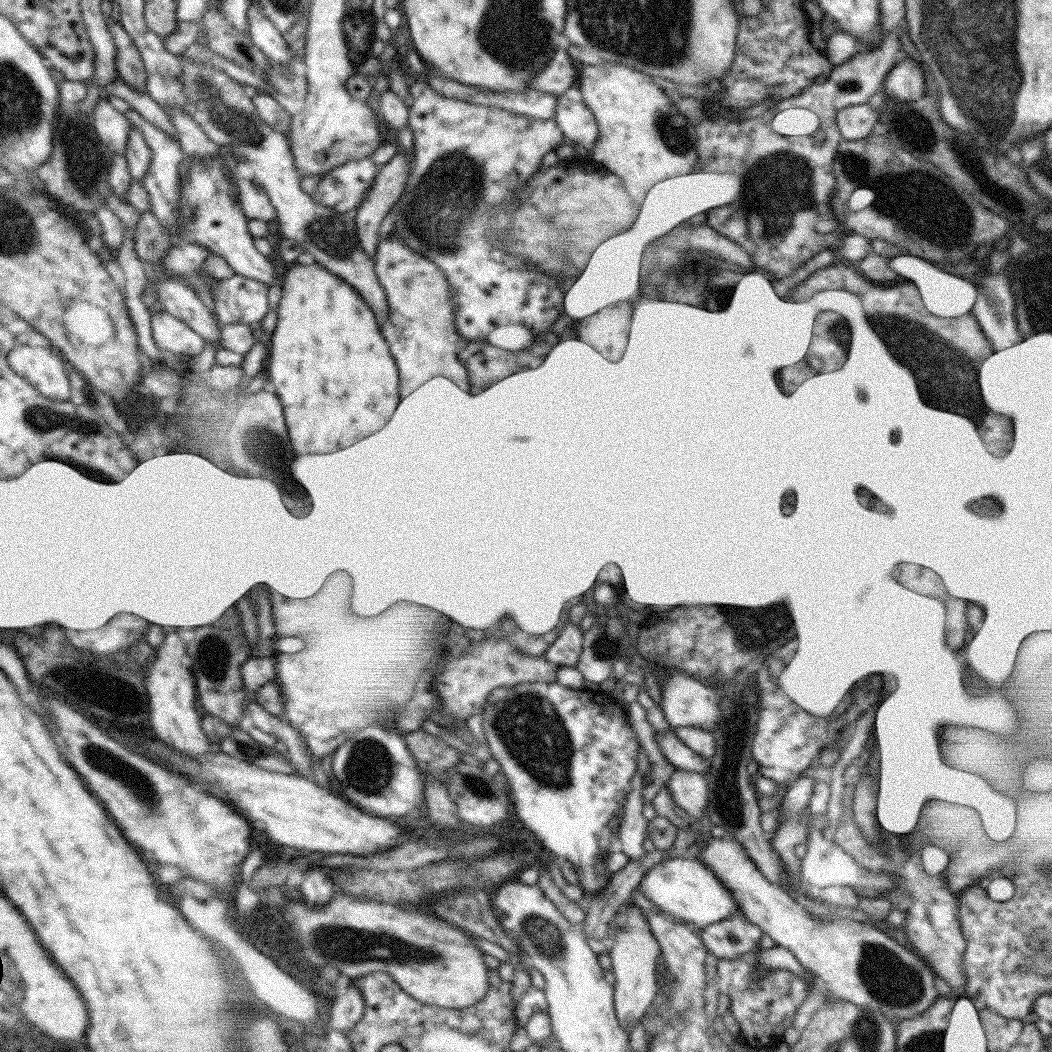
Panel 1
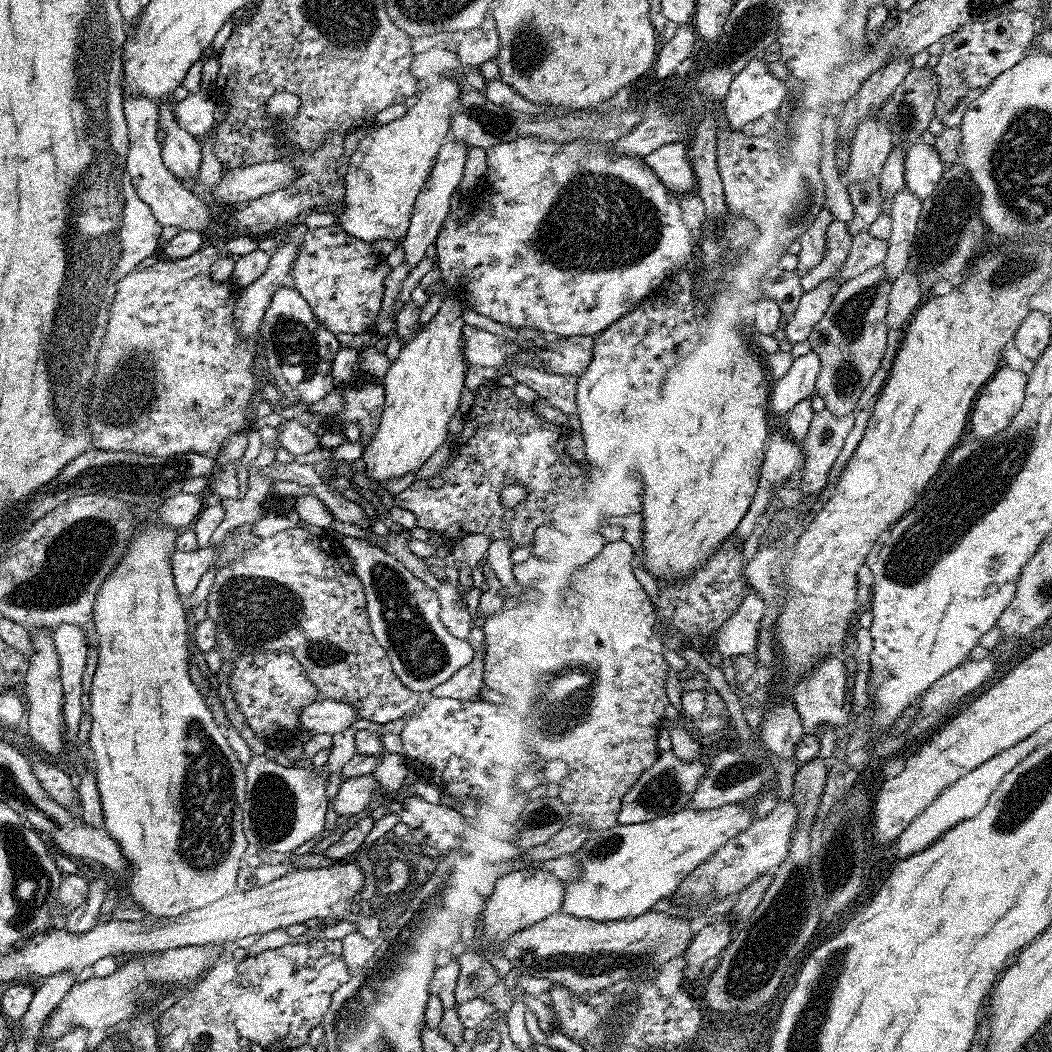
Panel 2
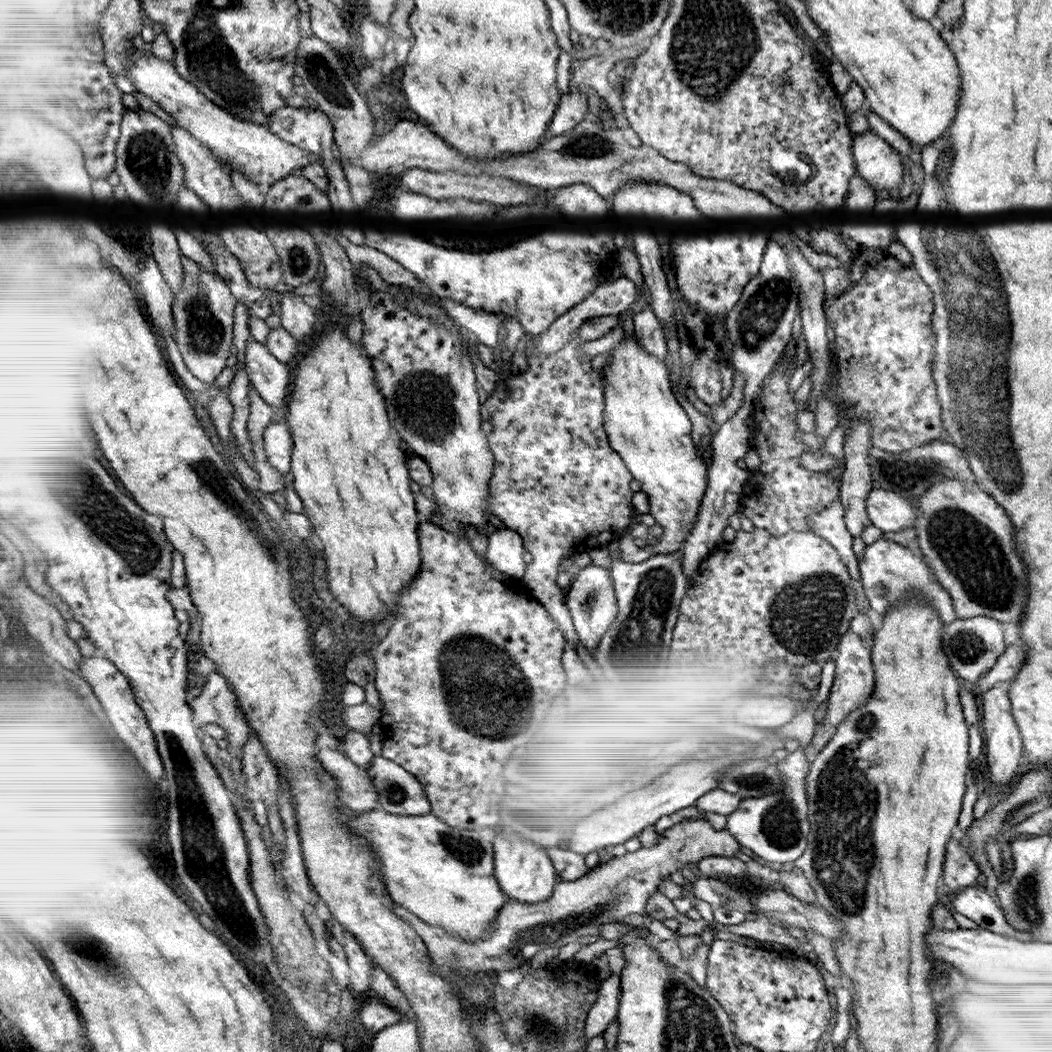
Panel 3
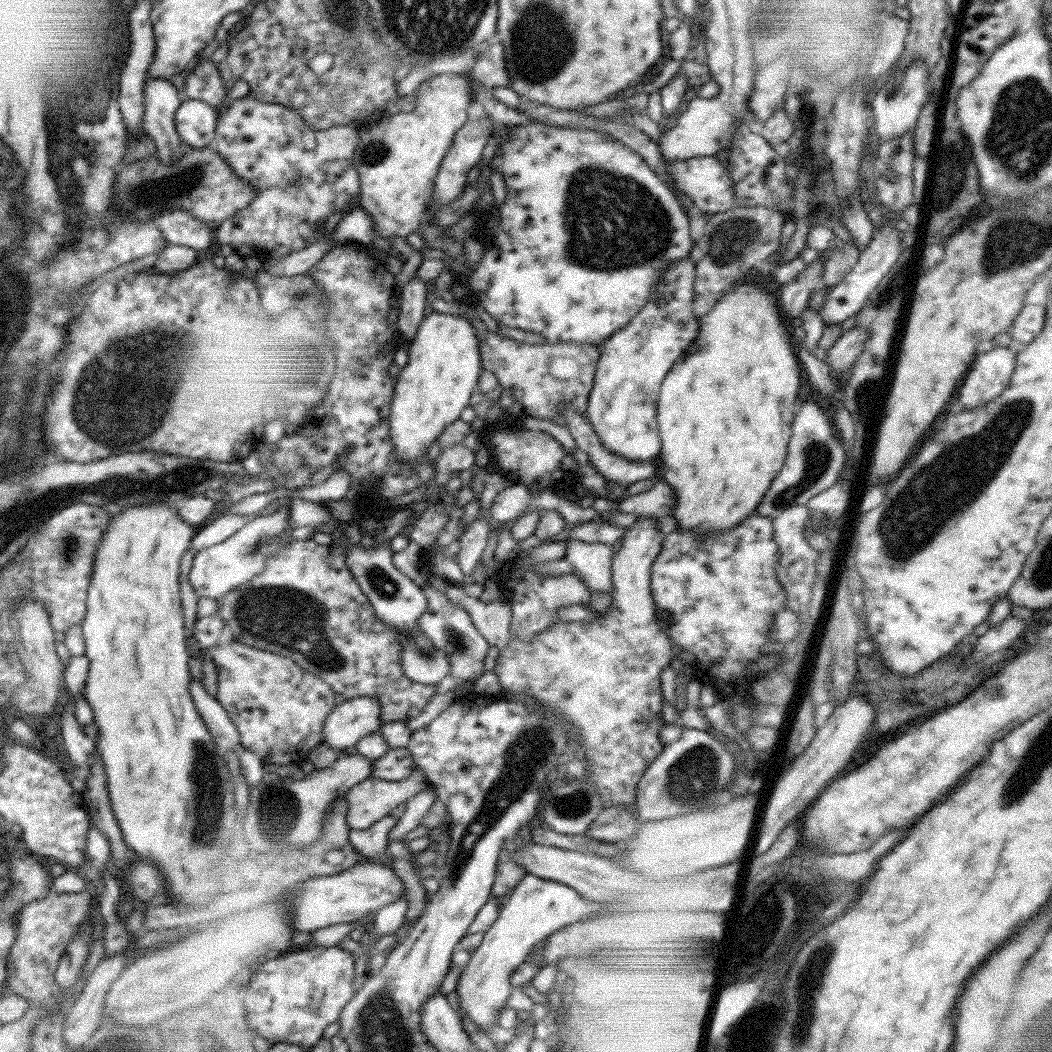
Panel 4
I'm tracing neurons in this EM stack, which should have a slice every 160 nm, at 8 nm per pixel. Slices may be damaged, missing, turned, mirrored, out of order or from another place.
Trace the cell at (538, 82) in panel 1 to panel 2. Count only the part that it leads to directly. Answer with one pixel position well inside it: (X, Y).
(475, 46)

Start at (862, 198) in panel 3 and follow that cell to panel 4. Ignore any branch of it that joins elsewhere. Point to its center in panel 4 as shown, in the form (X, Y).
(161, 99)

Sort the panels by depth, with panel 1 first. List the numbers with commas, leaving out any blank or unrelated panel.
1, 4, 2, 3

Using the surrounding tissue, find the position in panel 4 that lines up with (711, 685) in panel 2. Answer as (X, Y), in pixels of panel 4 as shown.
(733, 683)

